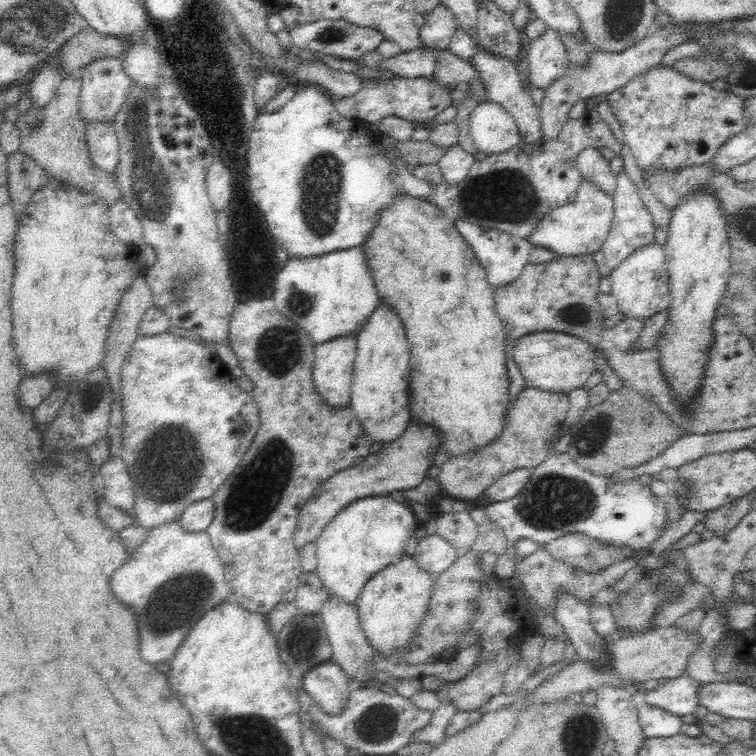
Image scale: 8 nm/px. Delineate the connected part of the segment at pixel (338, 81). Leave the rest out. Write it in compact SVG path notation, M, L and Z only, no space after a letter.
M304 61L293 68L295 79L302 84L315 84L327 91L332 100L354 96L366 83L358 75L337 72L328 65Z

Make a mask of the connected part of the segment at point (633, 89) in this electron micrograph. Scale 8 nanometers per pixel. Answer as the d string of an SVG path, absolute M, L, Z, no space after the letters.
M662 64L651 68L643 75L633 78L630 86L622 87L607 95L612 112L616 115L620 128L640 171L679 170L682 167L699 166L710 162L718 149L732 136L754 125L745 114L744 99L737 94L714 89L710 83L694 80L672 67Z

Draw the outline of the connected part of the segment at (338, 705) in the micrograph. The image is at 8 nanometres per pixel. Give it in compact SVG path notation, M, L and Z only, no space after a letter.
M333 660L319 663L303 674L300 686L330 715L340 714L345 709L351 691L348 676Z

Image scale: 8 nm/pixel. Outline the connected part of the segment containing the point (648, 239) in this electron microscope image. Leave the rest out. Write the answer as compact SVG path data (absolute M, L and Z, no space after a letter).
M623 170L616 175L616 196L614 196L614 214L613 223L614 226L602 246L602 253L604 253L605 263L608 270L614 270L622 260L627 256L634 253L637 249L646 247L651 243L654 243L655 223L648 212L647 208L643 204L640 197L637 185L630 179L628 174Z

